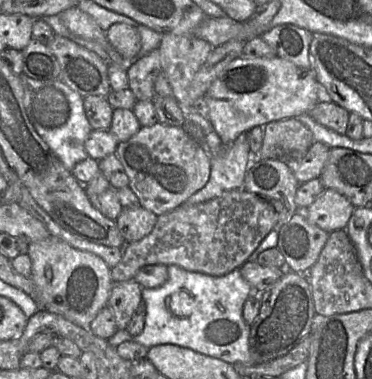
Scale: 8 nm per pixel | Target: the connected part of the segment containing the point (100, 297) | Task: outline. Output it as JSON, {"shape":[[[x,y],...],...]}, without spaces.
{"shape":[[[52,235],[28,244],[27,255],[32,266],[30,279],[38,290],[41,309],[60,315],[82,328],[89,328],[98,312],[108,303],[114,285],[111,269],[101,257],[73,248]]]}

